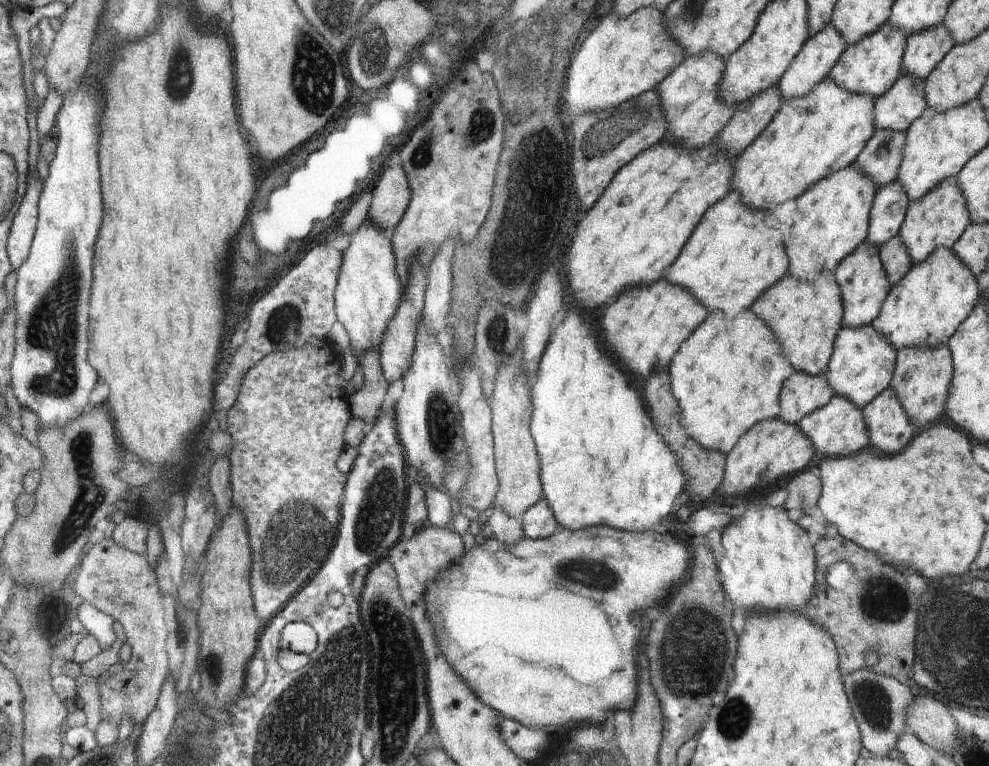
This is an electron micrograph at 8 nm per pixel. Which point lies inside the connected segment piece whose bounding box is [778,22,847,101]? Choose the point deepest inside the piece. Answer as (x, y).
(820, 53)

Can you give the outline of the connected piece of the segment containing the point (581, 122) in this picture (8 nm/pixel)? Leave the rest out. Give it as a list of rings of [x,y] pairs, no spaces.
[[[658,88],[647,90],[639,97],[624,101],[614,108],[584,113],[574,118],[576,126],[572,126],[574,130],[572,170],[575,174],[576,192],[580,194],[580,202],[584,204],[586,212],[606,192],[607,186],[618,176],[624,165],[630,164],[644,151],[660,144],[668,137],[669,122],[665,117],[661,94],[657,90]]]

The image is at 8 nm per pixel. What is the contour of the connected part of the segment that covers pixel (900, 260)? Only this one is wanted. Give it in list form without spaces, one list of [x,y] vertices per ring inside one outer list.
[[[899,232],[879,248],[879,255],[892,287],[910,272],[914,264]]]

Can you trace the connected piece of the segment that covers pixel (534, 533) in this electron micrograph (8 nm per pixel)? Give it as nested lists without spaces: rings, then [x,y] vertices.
[[[543,496],[522,514],[521,519],[524,537],[531,539],[548,538],[560,530],[559,521]]]

